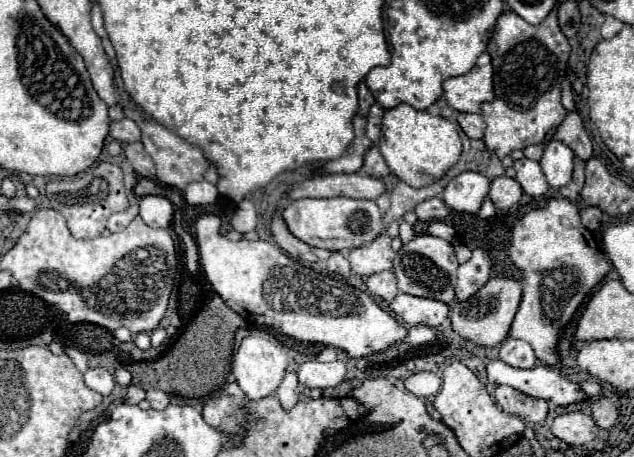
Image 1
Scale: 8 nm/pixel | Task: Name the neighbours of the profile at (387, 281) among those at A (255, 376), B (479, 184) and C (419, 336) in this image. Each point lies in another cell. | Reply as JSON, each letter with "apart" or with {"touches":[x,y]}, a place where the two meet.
{"A":"apart","B":"apart","C":"apart"}

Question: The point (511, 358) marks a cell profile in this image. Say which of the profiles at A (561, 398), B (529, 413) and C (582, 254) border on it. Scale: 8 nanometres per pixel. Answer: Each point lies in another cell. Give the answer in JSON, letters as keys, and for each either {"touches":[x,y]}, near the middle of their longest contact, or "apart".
{"A":{"touches":[514,366]},"B":"apart","C":{"touches":[528,343]}}

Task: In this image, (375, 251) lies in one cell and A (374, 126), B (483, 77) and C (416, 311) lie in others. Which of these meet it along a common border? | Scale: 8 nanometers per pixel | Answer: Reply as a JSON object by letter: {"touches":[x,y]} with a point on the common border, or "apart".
{"A":"apart","B":"apart","C":"apart"}

